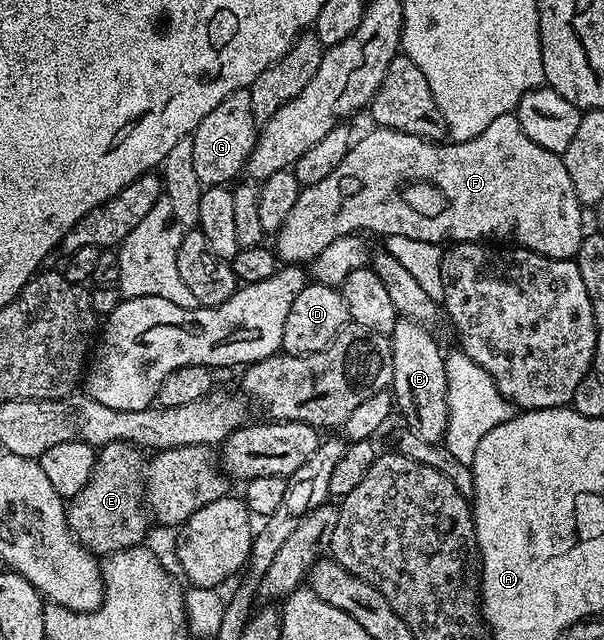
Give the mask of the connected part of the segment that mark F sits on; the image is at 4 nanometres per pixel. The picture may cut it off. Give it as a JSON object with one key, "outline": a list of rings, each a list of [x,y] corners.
{"outline":[[[515,115],[494,118],[482,134],[469,140],[448,142],[440,149],[422,136],[382,127],[375,131],[361,140],[359,137],[342,158],[340,167],[322,178],[322,182],[301,187],[294,210],[286,214],[286,220],[274,236],[274,251],[285,265],[307,265],[322,254],[330,242],[351,236],[360,230],[358,228],[373,228],[381,238],[405,236],[438,245],[443,245],[444,240],[480,242],[488,238],[484,236],[493,236],[496,239],[493,241],[504,242],[500,240],[516,235],[515,243],[519,247],[555,260],[571,260],[580,249],[586,235],[585,209],[574,190],[574,182],[570,182],[564,161],[557,153],[542,150],[538,142],[530,142]]]}

